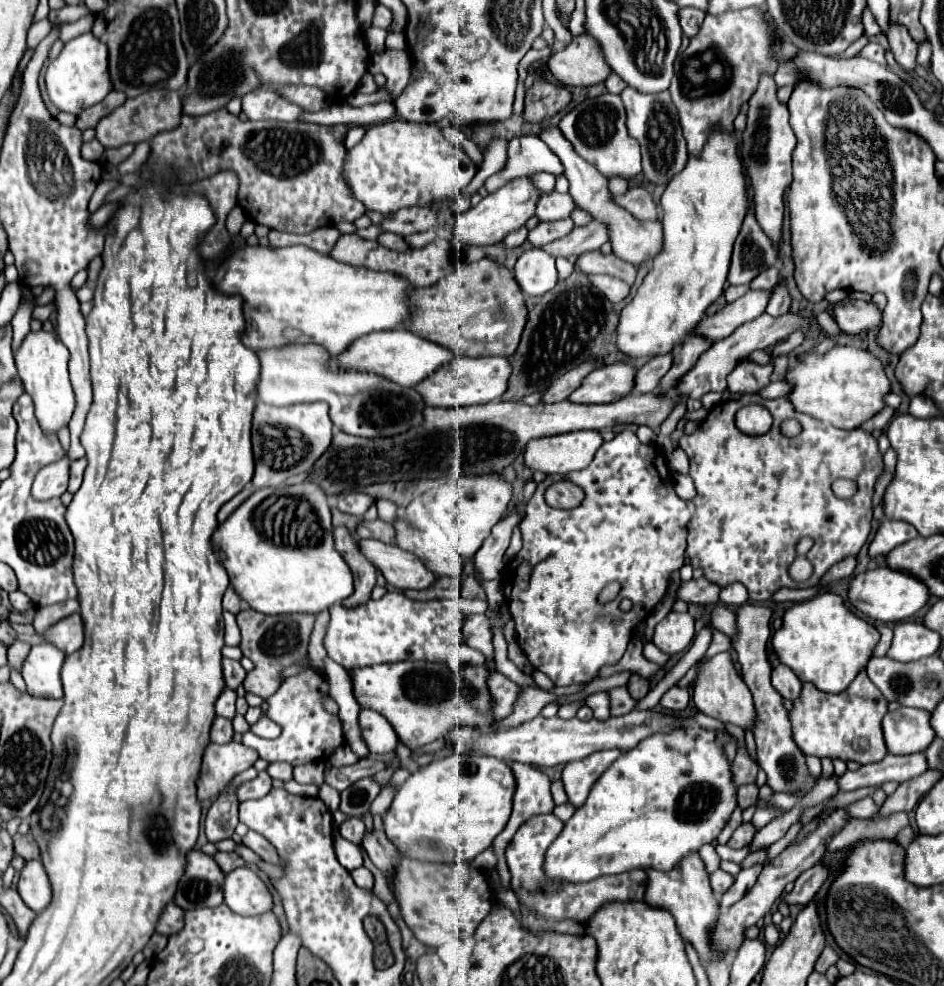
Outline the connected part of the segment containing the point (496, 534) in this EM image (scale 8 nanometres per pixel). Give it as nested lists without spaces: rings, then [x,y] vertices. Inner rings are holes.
[[[512,510],[504,520],[500,520],[494,528],[492,534],[486,538],[482,548],[474,556],[474,568],[478,574],[478,582],[488,582],[496,580],[502,570],[504,570],[504,552],[510,544],[512,528],[520,522],[516,510]]]

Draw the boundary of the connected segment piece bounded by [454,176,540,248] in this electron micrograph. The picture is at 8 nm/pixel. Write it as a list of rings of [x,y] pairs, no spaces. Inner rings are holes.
[[[528,176],[514,178],[506,186],[498,188],[496,192],[488,194],[486,198],[482,198],[482,202],[476,208],[470,208],[468,212],[464,212],[464,214],[460,214],[456,218],[456,228],[454,228],[456,238],[464,246],[478,246],[478,248],[502,242],[510,232],[514,232],[520,226],[524,226],[526,220],[534,214],[534,206],[536,206],[538,194],[540,192],[532,186]]]

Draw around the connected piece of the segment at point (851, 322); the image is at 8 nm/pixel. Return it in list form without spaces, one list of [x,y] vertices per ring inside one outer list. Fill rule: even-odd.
[[[842,300],[832,306],[832,318],[846,334],[858,334],[870,328],[876,328],[882,320],[882,312],[874,306],[874,302],[864,300]]]

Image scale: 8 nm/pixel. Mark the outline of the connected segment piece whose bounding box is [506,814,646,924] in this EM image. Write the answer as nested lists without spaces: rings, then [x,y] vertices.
[[[552,814],[532,816],[518,828],[514,834],[514,840],[510,842],[510,848],[506,848],[506,862],[508,870],[512,874],[512,890],[514,894],[530,908],[534,908],[538,914],[560,920],[560,918],[574,918],[580,924],[586,924],[586,920],[596,912],[598,904],[610,900],[642,900],[646,890],[646,872],[644,870],[630,870],[614,876],[602,876],[584,884],[564,884],[562,888],[552,888],[550,880],[542,872],[542,862],[548,846],[556,840],[556,836],[562,832],[562,822]]]

